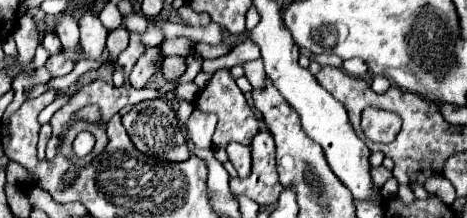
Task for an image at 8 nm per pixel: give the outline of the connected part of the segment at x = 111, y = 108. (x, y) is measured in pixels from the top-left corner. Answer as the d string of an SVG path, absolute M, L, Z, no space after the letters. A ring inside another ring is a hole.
M94 81L94 83L90 83L90 85L86 85L84 89L80 89L76 95L72 95L70 97L70 103L66 105L66 107L62 107L60 111L56 111L54 113L54 117L52 117L52 121L50 121L50 125L52 125L52 137L50 137L50 141L48 141L48 147L46 147L46 159L54 159L54 155L60 151L60 153L64 153L68 159L72 159L76 165L86 165L88 161L92 161L97 154L104 151L106 145L108 144L108 137L106 135L106 124L110 120L110 117L114 115L114 113L118 113L120 109L124 109L124 107L130 107L130 105L134 105L134 103L140 103L140 101L148 101L148 99L160 98L160 93L154 89L132 89L132 87L114 87L114 85L108 85L106 81ZM90 103L94 103L94 105L98 105L100 107L100 113L102 113L102 123L100 125L92 125L87 121L79 121L75 122L72 126L72 129L68 131L68 135L64 137L64 143L60 145L60 139L58 139L58 133L62 131L62 127L64 127L64 123L80 109L80 107L84 107L84 105L90 105ZM81 131L89 131L93 134L96 139L96 145L93 149L93 152L90 153L85 158L78 158L72 153L72 143L74 143L74 139L76 139L76 135Z

